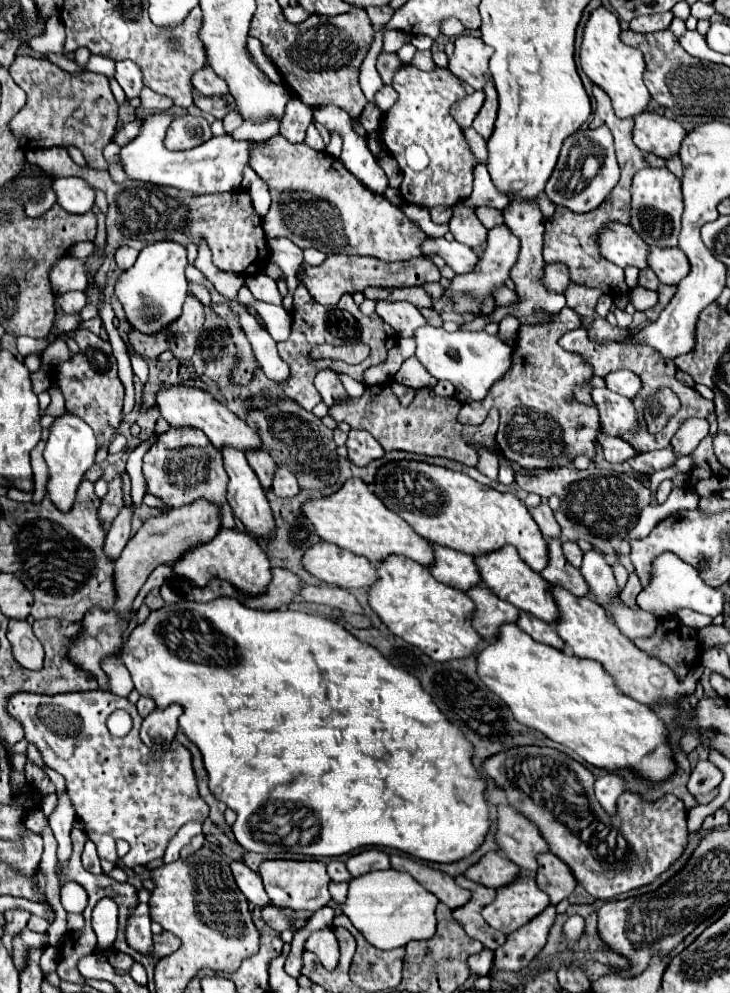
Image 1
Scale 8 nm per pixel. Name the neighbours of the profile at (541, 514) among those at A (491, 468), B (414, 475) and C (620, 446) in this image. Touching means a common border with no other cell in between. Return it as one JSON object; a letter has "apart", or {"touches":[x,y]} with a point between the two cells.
{"A":"apart","B":{"touches":[536,523]},"C":"apart"}

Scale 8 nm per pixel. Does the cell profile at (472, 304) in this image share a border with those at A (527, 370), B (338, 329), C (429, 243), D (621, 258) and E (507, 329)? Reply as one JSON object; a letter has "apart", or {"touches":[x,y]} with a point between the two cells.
{"A":"apart","B":"apart","C":{"touches":[469,270]},"D":"apart","E":"apart"}

